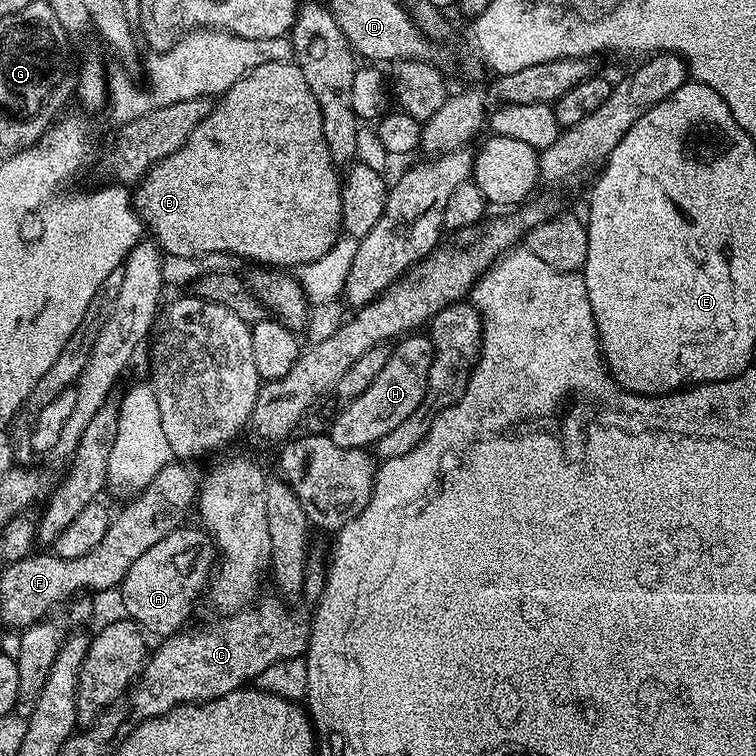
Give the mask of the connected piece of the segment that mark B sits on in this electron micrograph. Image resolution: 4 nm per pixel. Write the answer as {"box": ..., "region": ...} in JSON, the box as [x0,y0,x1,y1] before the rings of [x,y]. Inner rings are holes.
{"box":[134,62,342,270],"region":[[[266,62],[266,66],[258,66],[258,70],[250,70],[246,78],[238,78],[234,86],[215,101],[212,113],[204,118],[198,126],[194,126],[194,134],[174,150],[162,162],[158,162],[145,174],[143,180],[134,188],[134,207],[140,215],[143,227],[153,232],[155,243],[167,254],[181,258],[225,252],[226,255],[239,257],[241,261],[253,260],[256,266],[271,266],[276,270],[297,270],[306,263],[322,258],[328,251],[337,247],[342,236],[342,198],[340,189],[342,176],[338,166],[330,158],[330,150],[326,150],[326,138],[322,134],[322,110],[318,106],[318,98],[310,94],[310,86],[306,86],[306,77],[294,62]]]}

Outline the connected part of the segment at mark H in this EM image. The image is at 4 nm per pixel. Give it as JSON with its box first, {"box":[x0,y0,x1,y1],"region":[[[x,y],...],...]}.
{"box":[326,334,432,449],"region":[[[409,334],[392,348],[386,367],[378,373],[378,378],[366,386],[366,390],[349,404],[343,405],[326,435],[343,448],[367,449],[374,446],[390,430],[397,426],[410,414],[418,410],[422,398],[428,389],[428,375],[432,365],[432,341],[424,334]]]}

